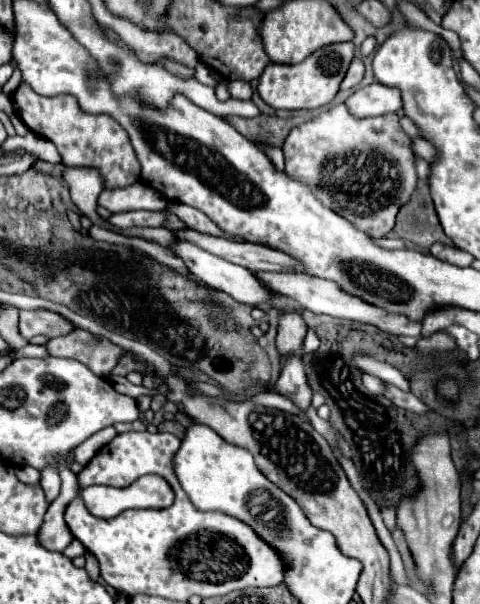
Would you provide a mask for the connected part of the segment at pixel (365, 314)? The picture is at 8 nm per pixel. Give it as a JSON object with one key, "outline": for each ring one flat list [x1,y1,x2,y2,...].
{"outline":[[256,272,256,278,262,280,266,286,270,286,272,290,298,300,304,308,308,308,316,314,328,314,328,316,340,318,340,320,354,320,354,322,362,322,362,324,372,324,372,326,384,330,388,334,394,334,394,336,420,336,422,322,410,320,404,314,392,314,384,308,372,306,372,304,364,302,362,298,356,298,354,294,340,290,340,286,336,286,336,282,332,282,332,280,322,280,322,278,308,276,308,274,282,274,282,272]]}

